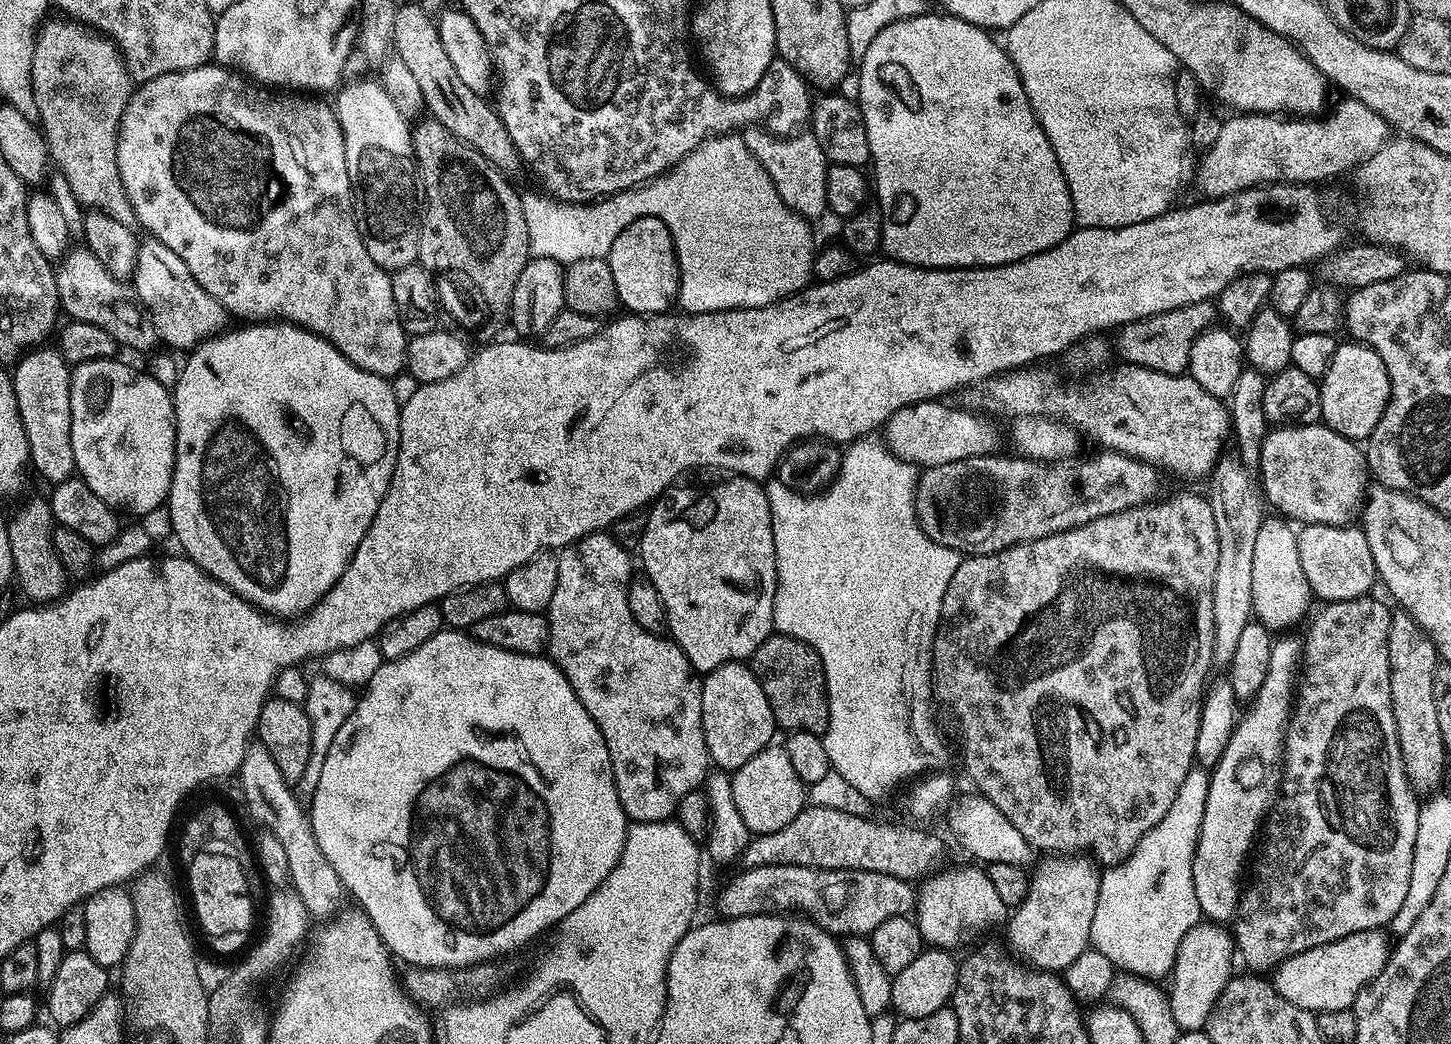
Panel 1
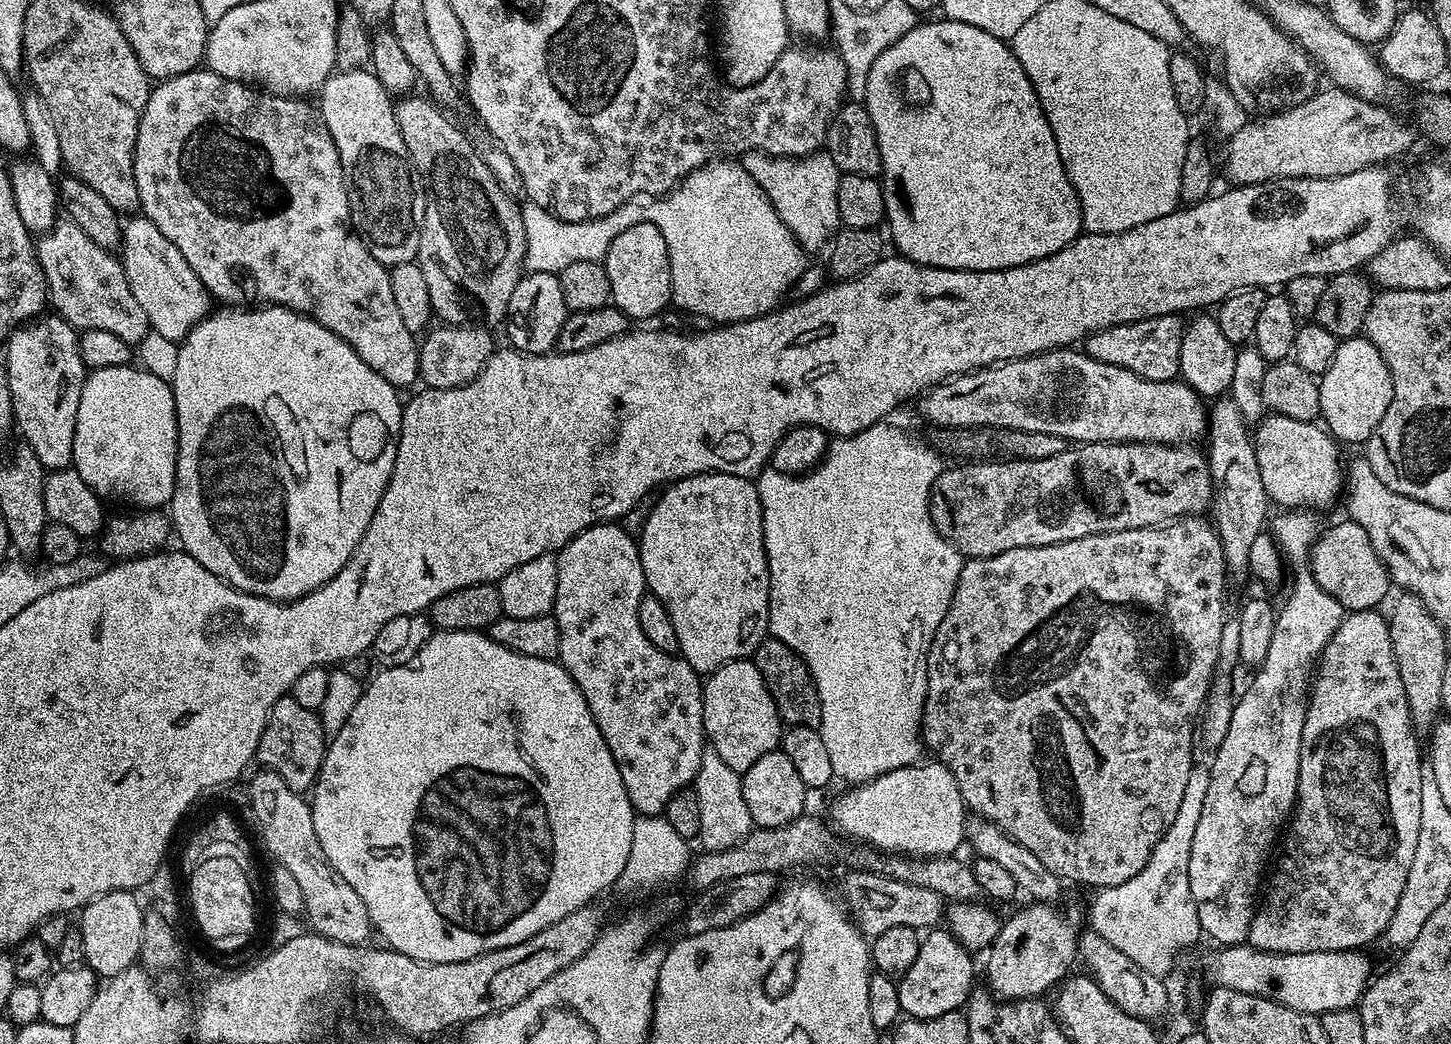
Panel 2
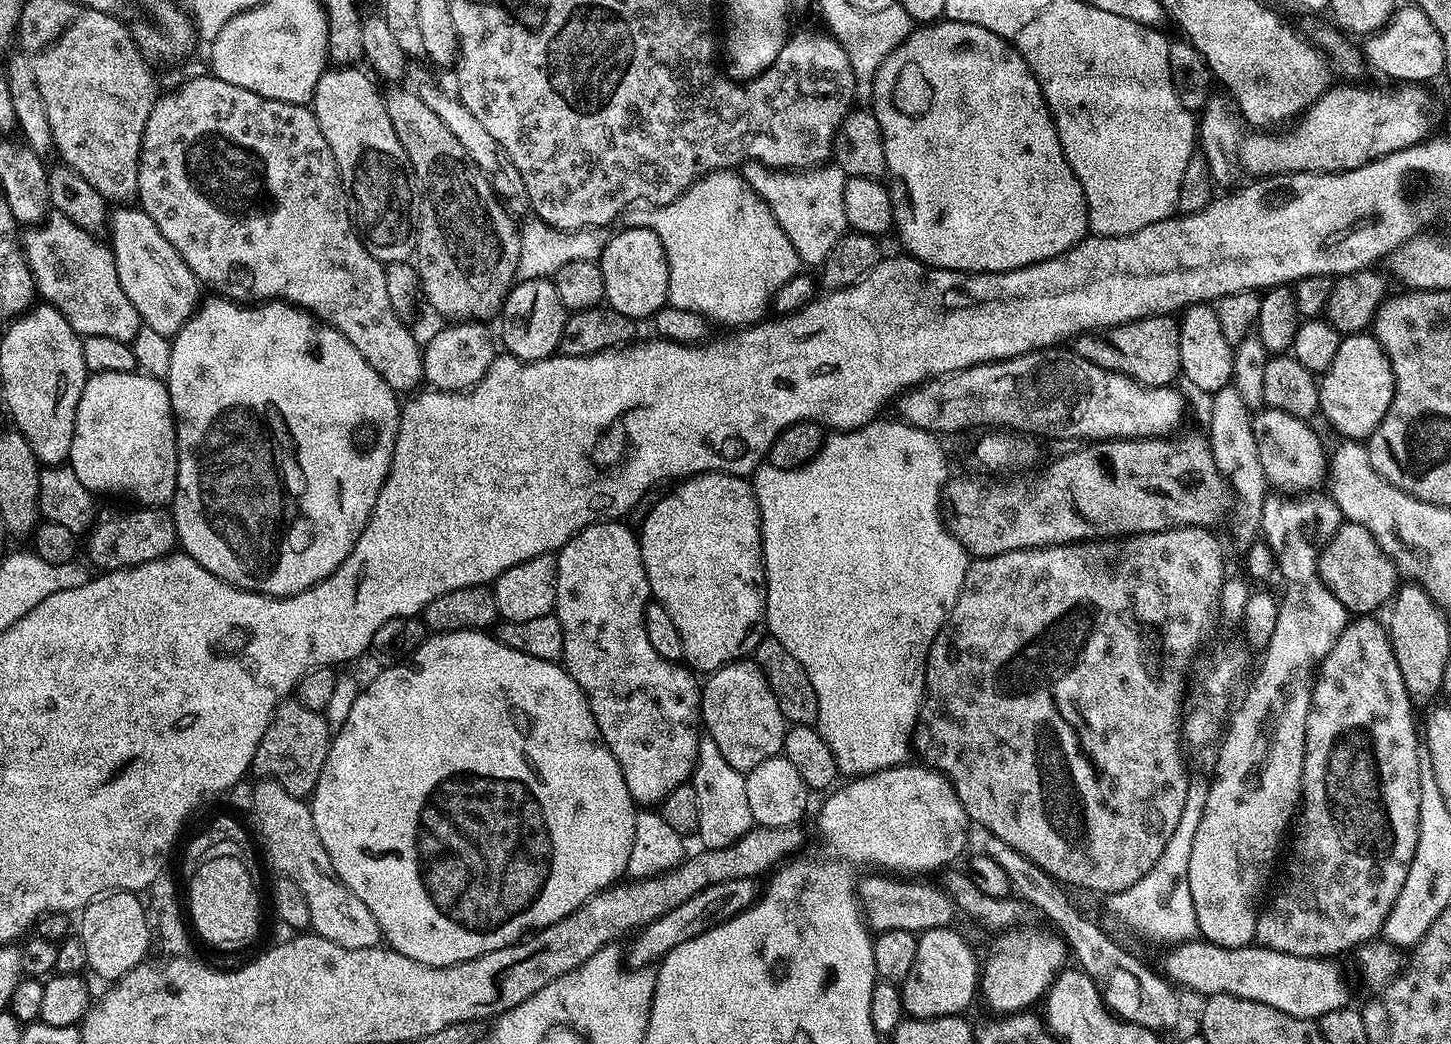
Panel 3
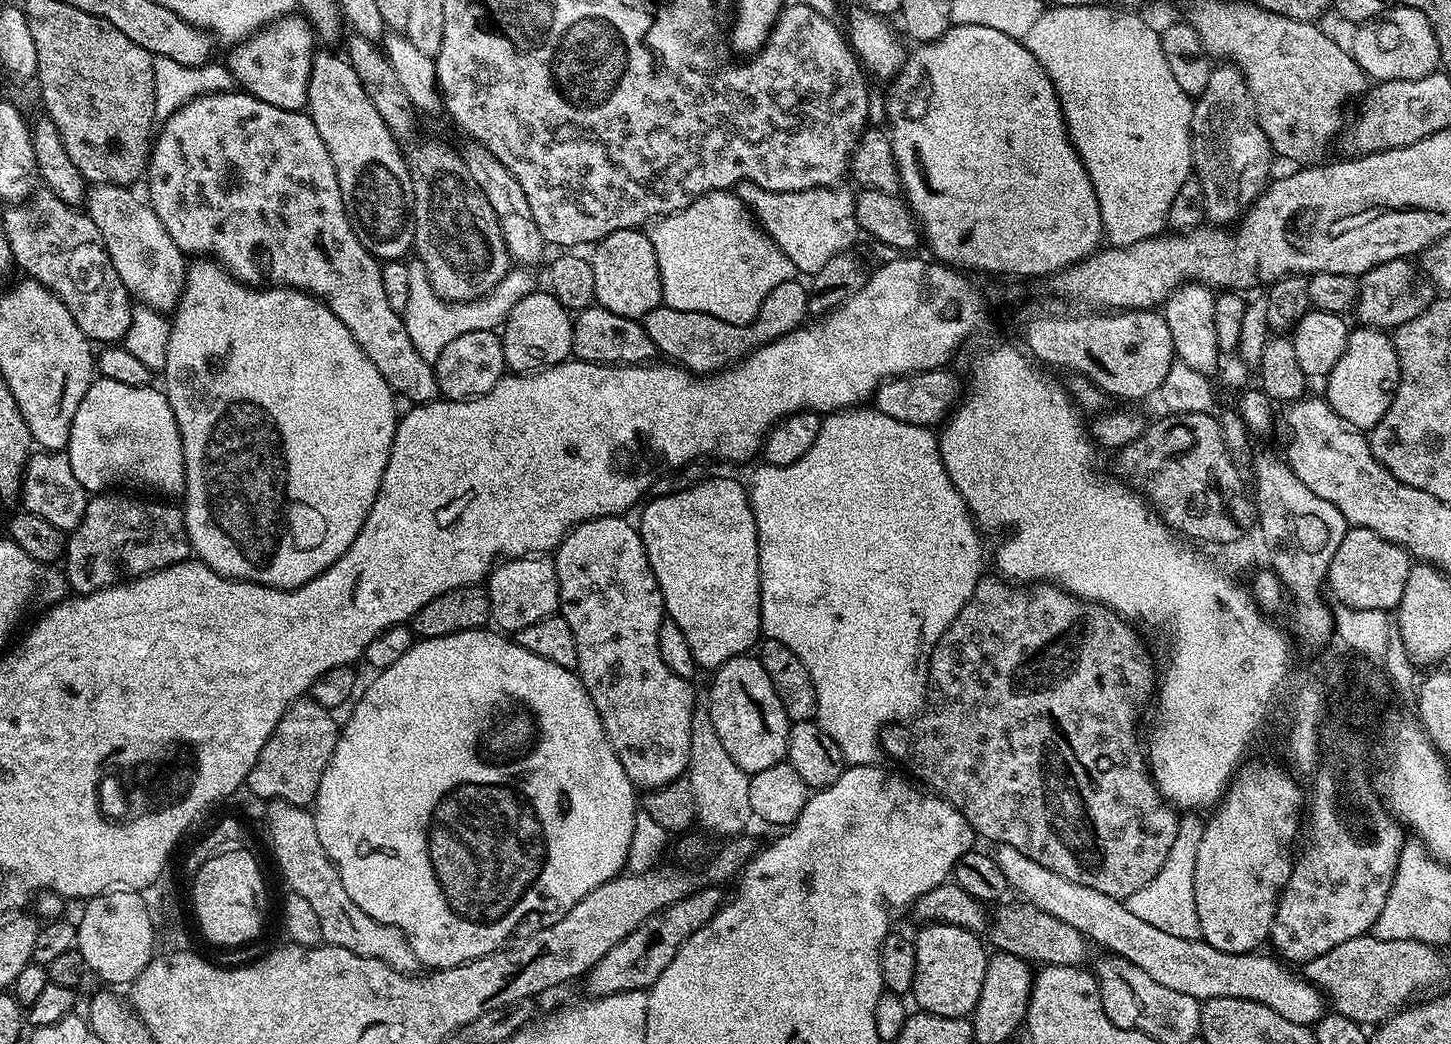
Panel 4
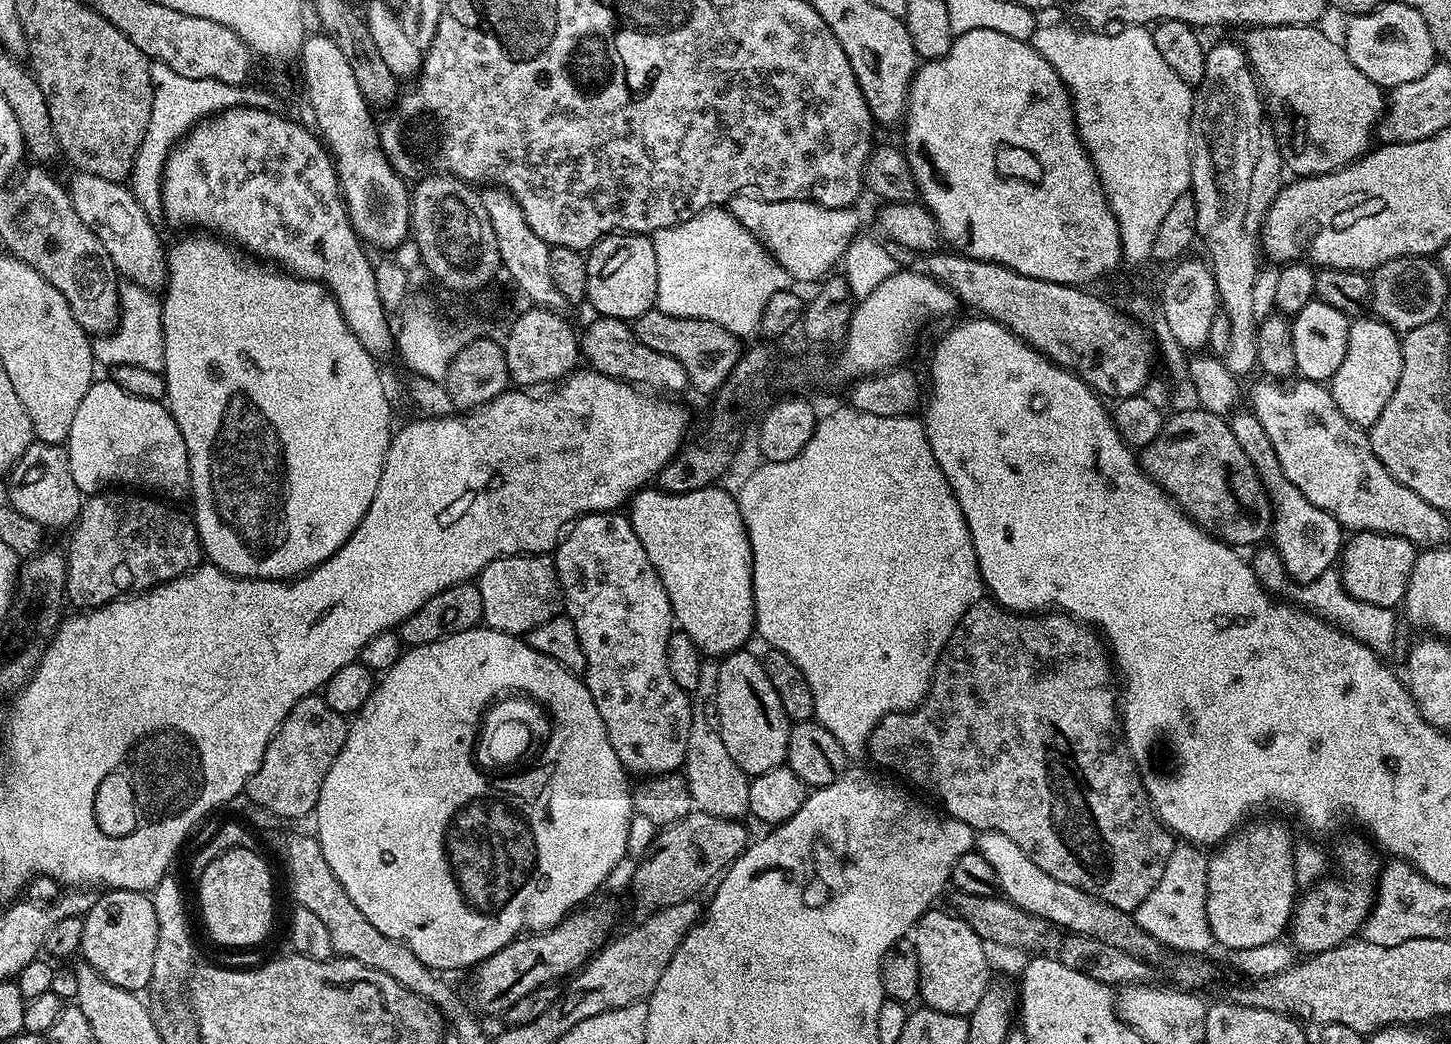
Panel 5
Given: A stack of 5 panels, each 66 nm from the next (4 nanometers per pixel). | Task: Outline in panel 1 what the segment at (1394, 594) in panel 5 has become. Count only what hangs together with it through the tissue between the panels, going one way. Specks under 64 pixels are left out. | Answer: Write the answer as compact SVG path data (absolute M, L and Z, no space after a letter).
M1305 524L1296 533L1298 559L1311 595L1331 602L1367 597L1372 587L1377 587L1378 577L1374 566L1374 554L1370 554L1370 542L1366 542L1363 527Z

